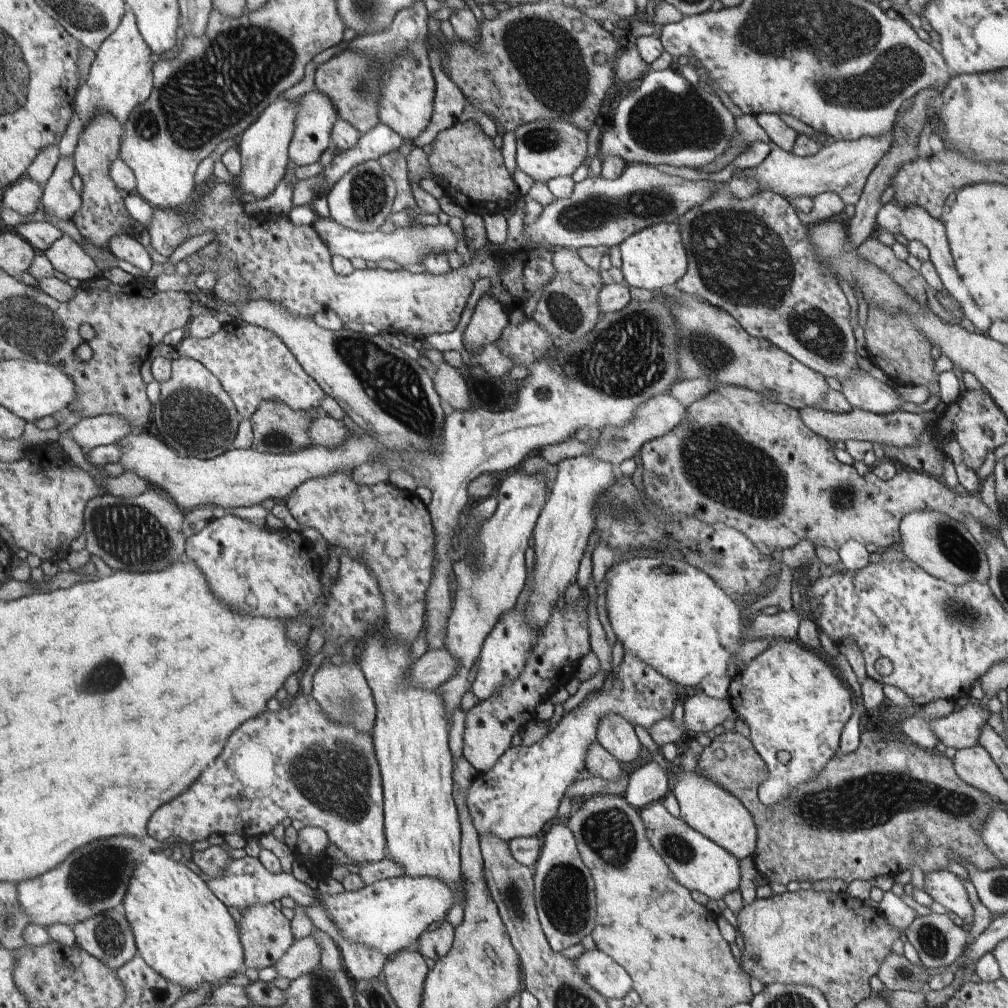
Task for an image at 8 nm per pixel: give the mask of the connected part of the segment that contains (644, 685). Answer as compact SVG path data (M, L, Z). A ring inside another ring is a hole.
M626 652L617 670L612 672L612 686L606 692L598 691L586 699L588 701L584 700L584 704L576 711L564 714L553 730L540 738L539 742L532 746L512 746L491 770L478 774L468 791L467 804L479 836L484 836L485 833L496 834L509 842L516 838L542 834L546 822L559 812L558 806L562 796L566 795L566 788L574 784L579 773L587 767L588 752L591 751L592 744L598 743L600 723L611 714L620 714L620 718L628 720L632 726L641 726L650 732L650 728L654 728L666 718L671 718L676 702L676 688L672 686L672 680L668 680L658 669L644 664L644 660Z

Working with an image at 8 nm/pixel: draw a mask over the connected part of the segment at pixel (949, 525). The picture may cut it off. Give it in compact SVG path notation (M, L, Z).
M922 510L904 516L900 522L898 549L927 574L952 586L962 586L966 582L988 584L990 568L982 546L963 524L948 515Z

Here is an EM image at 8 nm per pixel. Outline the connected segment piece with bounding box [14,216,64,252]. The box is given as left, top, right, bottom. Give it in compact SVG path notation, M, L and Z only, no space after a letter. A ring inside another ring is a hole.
M39 216L25 219L23 223L14 227L14 231L31 242L38 252L46 252L48 248L63 236L63 231Z

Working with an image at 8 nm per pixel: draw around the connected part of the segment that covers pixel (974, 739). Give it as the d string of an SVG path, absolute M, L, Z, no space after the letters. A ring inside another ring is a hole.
M969 699L970 702L957 713L930 720L930 730L947 748L958 750L980 745L982 726L987 723L991 713L982 708L982 700Z

